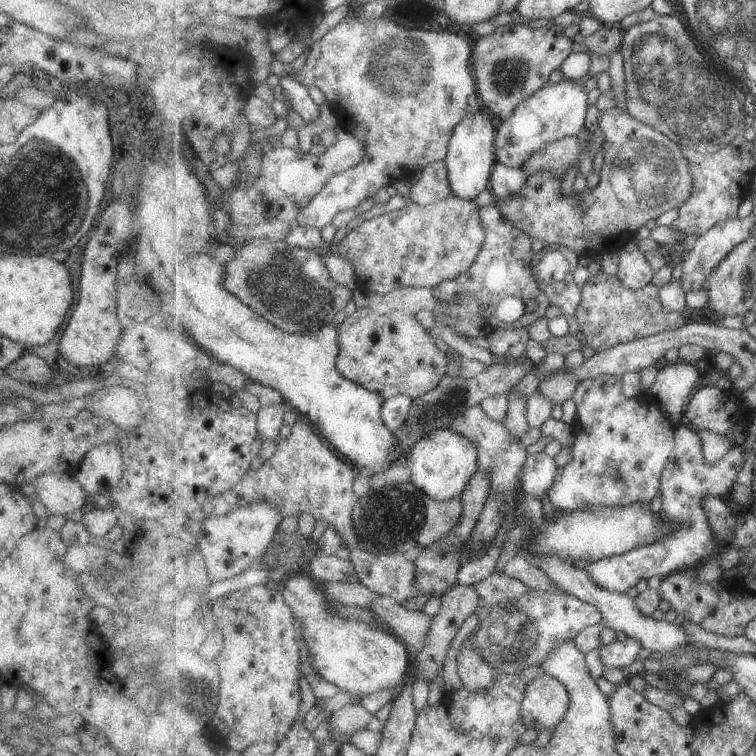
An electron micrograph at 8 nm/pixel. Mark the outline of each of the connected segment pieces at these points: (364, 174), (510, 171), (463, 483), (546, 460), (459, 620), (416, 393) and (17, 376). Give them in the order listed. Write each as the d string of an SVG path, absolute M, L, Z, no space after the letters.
M384 16L375 18L375 20L361 20L361 18L343 19L336 27L331 29L312 45L309 49L310 54L307 54L307 59L303 66L301 66L298 71L292 71L290 76L297 82L303 84L303 86L317 87L321 90L326 97L326 101L330 105L331 111L337 118L337 125L355 134L355 136L365 144L366 155L354 168L339 172L327 180L325 186L321 188L321 192L311 200L310 204L307 204L306 208L303 208L302 212L299 212L296 219L298 225L307 228L317 228L317 230L320 231L322 228L325 228L325 226L331 224L333 218L335 218L335 215L339 214L339 212L349 210L350 208L357 210L359 205L362 205L363 200L374 197L375 194L377 194L377 190L387 185L387 182L389 182L391 178L393 178L393 180L395 180L395 178L401 178L403 172L409 174L409 172L411 172L411 166L409 166L409 164L417 164L417 166L421 166L421 170L425 170L425 166L430 166L435 162L446 160L455 128L458 127L459 122L462 122L465 116L469 116L469 114L473 114L474 111L479 110L479 105L476 104L481 104L477 99L479 95L478 83L474 75L473 50L471 50L469 44L470 42L461 38L461 36L457 36L457 34L451 34L451 32L440 30L435 30L435 32L425 32L425 30L417 29L411 30L400 27L395 24L393 20L389 20L389 17Z
M497 162L490 181L491 194L496 200L511 198L523 192L523 188L527 188L528 178L529 174L522 168L509 167Z
M450 427L437 428L415 444L406 465L411 470L410 482L421 488L427 496L437 502L451 500L462 496L478 470L477 446L459 432L453 432Z
M537 453L529 455L523 474L523 491L525 495L532 495L537 500L549 494L553 488L556 476L559 472L559 466L555 458L546 453Z
M456 584L452 589L450 589L443 596L440 596L441 606L437 614L431 616L433 622L431 622L431 628L427 632L427 644L423 646L423 650L412 658L412 665L415 666L415 673L419 674L423 680L431 682L433 678L438 676L442 672L443 674L443 662L447 658L447 650L449 650L449 645L451 640L455 638L455 634L461 630L463 622L475 614L477 606L479 606L479 594L475 590L475 586L461 586L461 584Z
M369 308L357 309L337 326L340 352L336 365L348 380L379 392L385 400L405 395L415 399L438 388L449 372L449 360L416 316L402 311L379 315Z
M24 352L19 360L11 362L4 371L5 375L20 383L33 384L37 387L51 382L53 378L49 366L39 356L27 352Z

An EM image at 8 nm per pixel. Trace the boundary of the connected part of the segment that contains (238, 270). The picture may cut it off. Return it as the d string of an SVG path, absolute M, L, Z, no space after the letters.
M258 238L242 245L234 245L235 256L227 262L227 278L225 286L229 292L239 296L247 306L266 321L289 333L303 333L305 335L317 333L323 327L332 323L333 318L343 312L349 300L354 300L354 290L337 284L318 251L289 247L286 240L273 241Z

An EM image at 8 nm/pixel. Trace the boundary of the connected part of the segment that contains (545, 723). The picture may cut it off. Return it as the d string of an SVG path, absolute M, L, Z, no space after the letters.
M545 673L528 682L521 706L523 724L538 734L547 729L553 733L570 706L567 688L557 678Z

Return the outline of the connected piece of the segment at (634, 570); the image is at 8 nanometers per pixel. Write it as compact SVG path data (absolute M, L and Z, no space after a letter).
M678 425L675 430L676 446L666 471L662 475L662 509L658 512L675 526L671 534L667 534L663 540L637 546L624 554L615 554L602 560L591 563L587 572L595 582L607 590L626 593L627 590L639 582L649 580L653 576L664 579L677 571L684 571L701 567L710 558L713 558L717 551L722 549L718 544L716 536L709 525L709 513L705 510L705 500L726 498L727 492L731 489L739 472L743 470L744 454L740 444L735 444L725 457L715 464L709 464L709 460L702 454L702 437L698 432L689 430L687 426Z

